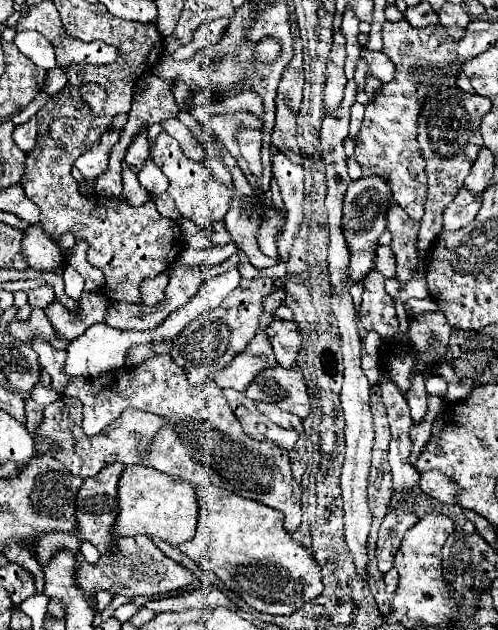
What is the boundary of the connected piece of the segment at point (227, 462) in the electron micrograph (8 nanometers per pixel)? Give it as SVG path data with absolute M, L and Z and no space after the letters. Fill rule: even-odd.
M157 355L131 369L121 367L99 377L75 377L65 395L83 401L83 425L101 425L101 429L111 425L123 409L163 415L167 425L155 435L153 449L141 461L143 465L195 485L225 487L241 497L279 509L285 515L285 531L291 535L299 531L301 487L293 479L289 455L269 441L255 441L245 435L215 381L207 379L203 385L191 385L169 355Z

